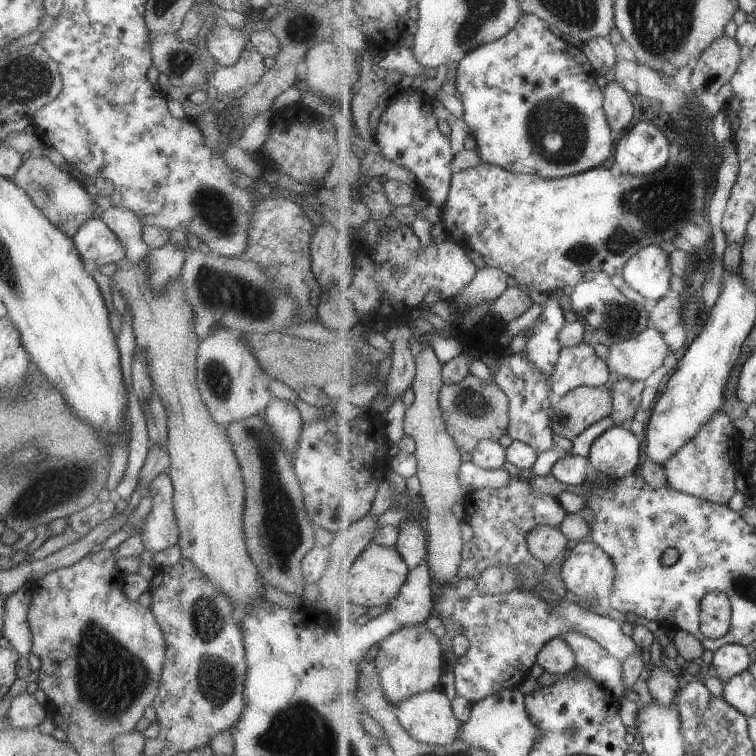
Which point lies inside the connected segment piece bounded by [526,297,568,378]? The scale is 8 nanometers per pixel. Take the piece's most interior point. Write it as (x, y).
(544, 348)

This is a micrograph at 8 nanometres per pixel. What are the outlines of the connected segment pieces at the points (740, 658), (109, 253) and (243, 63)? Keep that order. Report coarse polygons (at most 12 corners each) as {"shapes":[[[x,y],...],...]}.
{"shapes":[[[728,643],[714,653],[712,670],[725,682],[748,671],[746,646]],[[102,218],[88,219],[72,240],[84,264],[118,264],[124,243]],[[248,42],[231,67],[215,66],[209,86],[236,93],[260,80],[263,56]]]}

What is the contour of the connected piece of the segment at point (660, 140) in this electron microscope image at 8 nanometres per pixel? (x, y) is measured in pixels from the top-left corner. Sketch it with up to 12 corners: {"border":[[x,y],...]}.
{"border":[[650,120],[616,147],[624,173],[649,175],[670,160],[672,142]]}

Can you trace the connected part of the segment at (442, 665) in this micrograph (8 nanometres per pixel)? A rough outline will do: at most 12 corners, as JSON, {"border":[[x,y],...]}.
{"border":[[406,627],[373,656],[396,706],[441,689],[440,636]]}

